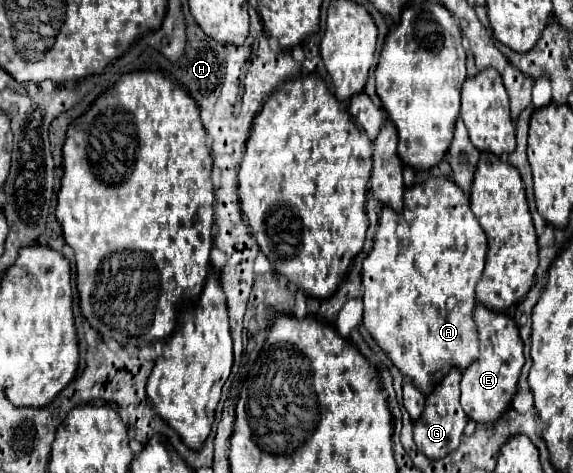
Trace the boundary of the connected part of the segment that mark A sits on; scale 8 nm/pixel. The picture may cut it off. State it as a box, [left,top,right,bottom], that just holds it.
[362,177,486,395]

